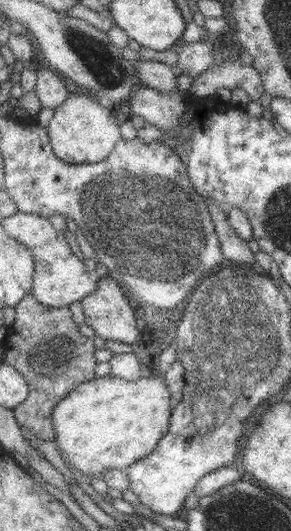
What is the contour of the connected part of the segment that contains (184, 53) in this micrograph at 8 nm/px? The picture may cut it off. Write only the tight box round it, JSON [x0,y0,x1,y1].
[177,41,215,78]

